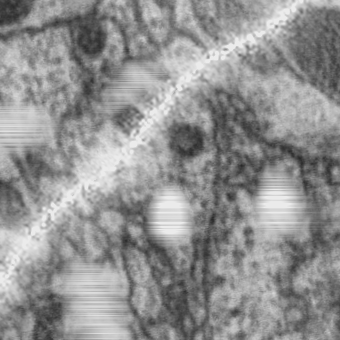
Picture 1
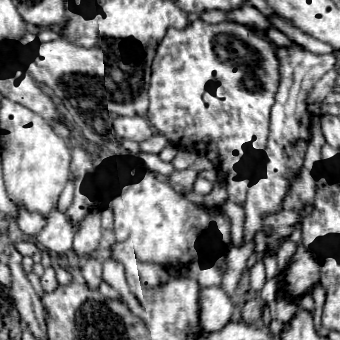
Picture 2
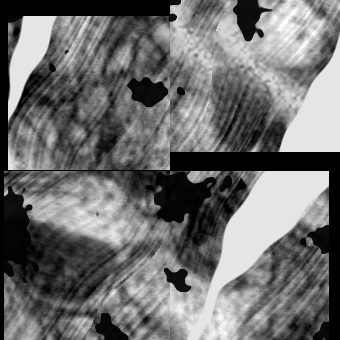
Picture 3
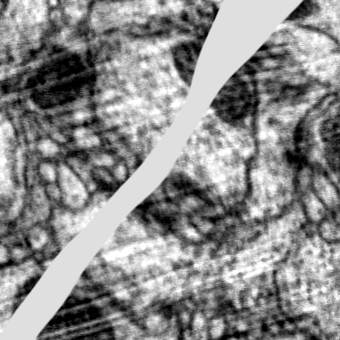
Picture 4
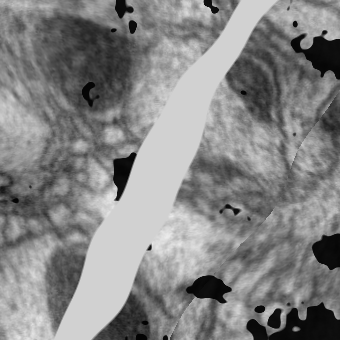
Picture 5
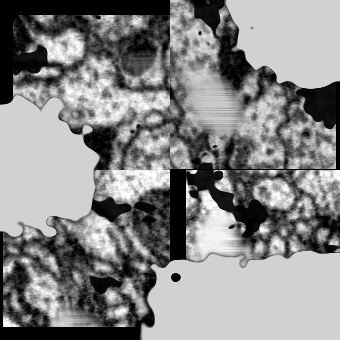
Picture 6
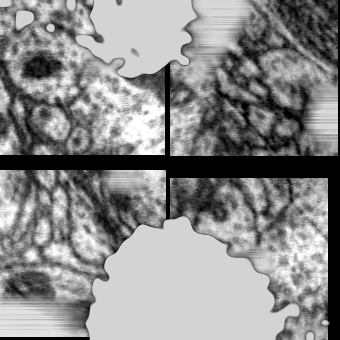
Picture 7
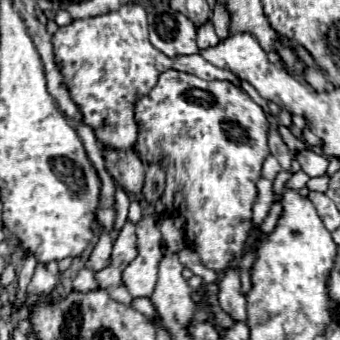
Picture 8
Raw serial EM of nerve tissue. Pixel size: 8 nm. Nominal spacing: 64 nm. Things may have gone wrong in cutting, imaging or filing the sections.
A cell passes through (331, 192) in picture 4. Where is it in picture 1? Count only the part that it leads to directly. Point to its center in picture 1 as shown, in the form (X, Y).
(242, 145)

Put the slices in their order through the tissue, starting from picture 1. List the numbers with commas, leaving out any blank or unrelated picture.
1, 8, 7, 6, 3, 2, 5, 4

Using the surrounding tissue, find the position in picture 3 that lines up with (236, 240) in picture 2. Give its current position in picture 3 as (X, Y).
(54, 100)

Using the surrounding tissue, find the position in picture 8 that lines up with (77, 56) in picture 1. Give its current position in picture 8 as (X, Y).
(150, 41)

